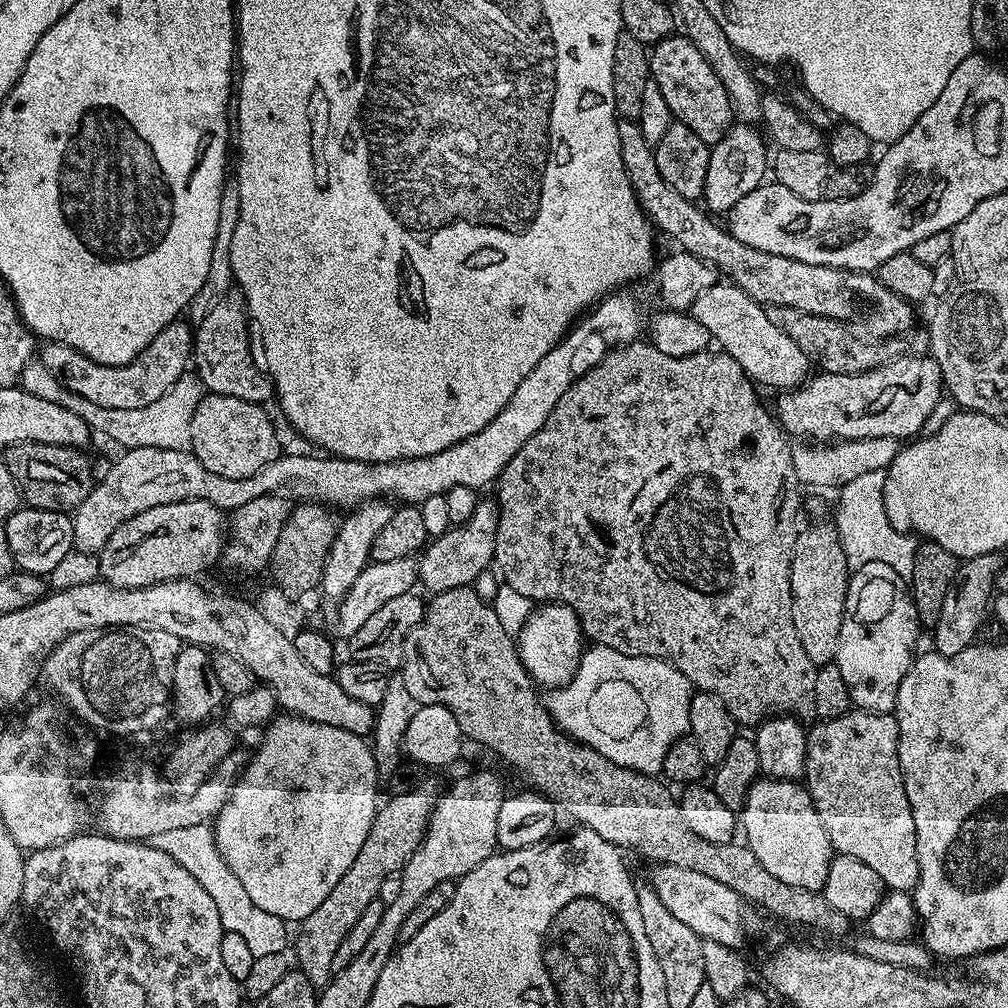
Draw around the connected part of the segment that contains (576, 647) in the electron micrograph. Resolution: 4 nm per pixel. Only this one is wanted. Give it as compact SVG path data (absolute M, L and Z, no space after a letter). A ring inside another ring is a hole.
M548 602L537 607L528 617L524 629L518 634L518 647L520 660L533 681L540 686L545 684L548 690L555 690L563 688L574 678L580 657L584 654L586 637L580 629L580 619L576 617L574 610L570 610L565 604Z

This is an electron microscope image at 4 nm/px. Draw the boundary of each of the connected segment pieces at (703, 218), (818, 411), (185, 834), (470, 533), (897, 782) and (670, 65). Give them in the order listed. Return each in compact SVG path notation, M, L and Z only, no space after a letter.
M619 121L618 146L622 150L622 166L632 183L632 192L644 209L644 215L659 231L661 228L666 235L673 236L683 251L714 265L717 273L724 275L725 272L728 275L725 277L731 283L762 306L793 308L806 314L858 323L870 335L889 333L896 338L900 336L899 332L904 332L911 326L913 305L894 294L894 290L886 290L876 275L798 262L789 256L781 256L778 252L763 252L754 246L738 242L738 238L734 238L727 227L720 225L719 228L703 207L682 198L682 194L678 194L678 190L674 190L674 186L670 186L666 178L658 174L653 145L642 138L642 130L637 121Z
M900 354L881 368L856 375L826 371L816 375L795 391L785 391L781 395L784 397L780 405L774 408L785 433L793 437L811 438L816 442L870 438L894 438L904 442L919 437L925 431L925 424L935 404L946 392L942 370L938 362L928 354Z
M207 823L182 826L182 828L156 834L149 838L148 843L174 858L178 865L198 881L198 884L206 890L206 894L213 899L224 931L240 935L246 946L250 947L252 954L262 957L265 954L276 954L287 949L290 942L290 932L286 930L287 923L277 915L258 909L258 906L254 906L250 902L249 894L246 893L237 876L226 866L224 859L218 854L212 829Z
M481 499L476 505L474 514L465 524L457 524L449 528L423 549L424 561L421 559L418 564L419 583L425 584L432 594L475 585L476 579L483 572L489 571L496 555L499 521L500 513L495 499Z
M889 714L885 720L876 720L876 732L844 736L844 744L840 744L840 740L820 744L820 796L812 799L812 805L818 810L818 818L822 818L822 826L826 826L826 834L839 855L866 862L866 866L882 878L885 889L911 893L918 882L918 850L914 814L906 798L904 775L898 758L899 741L898 722L895 715Z
M673 34L664 40L659 40L657 44L651 45L648 70L650 79L656 83L658 90L662 90L662 98L666 98L666 106L670 106L673 121L690 126L690 130L694 130L694 134L698 134L698 138L702 138L702 142L706 142L709 146L714 145L733 127L734 117L730 98L726 94L726 86L722 86L722 82L718 82L718 74L714 74L714 70L711 69L702 51L698 50L698 47L694 42L688 40L687 36Z

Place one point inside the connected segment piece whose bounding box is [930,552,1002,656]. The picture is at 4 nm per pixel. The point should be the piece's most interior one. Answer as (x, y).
(969, 599)

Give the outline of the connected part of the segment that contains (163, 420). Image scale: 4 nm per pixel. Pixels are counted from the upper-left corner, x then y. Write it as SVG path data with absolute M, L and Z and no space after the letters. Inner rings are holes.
M30 362L24 368L22 387L25 392L38 398L46 398L46 402L54 402L66 410L74 410L78 418L85 420L93 433L101 432L108 440L121 444L121 449L129 448L161 448L162 450L178 450L187 452L191 449L190 422L192 412L198 402L206 394L204 384L195 374L185 374L162 394L162 398L150 402L150 406L138 406L138 410L110 410L106 406L94 406L94 402L86 402L78 394L64 387L60 380L39 362Z

